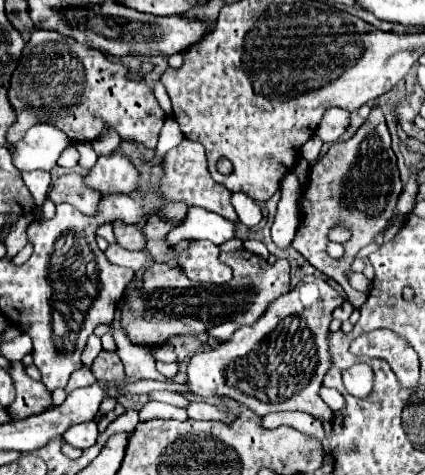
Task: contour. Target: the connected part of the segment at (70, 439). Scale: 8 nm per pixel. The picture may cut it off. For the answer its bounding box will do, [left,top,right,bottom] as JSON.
[64,421,98,449]

